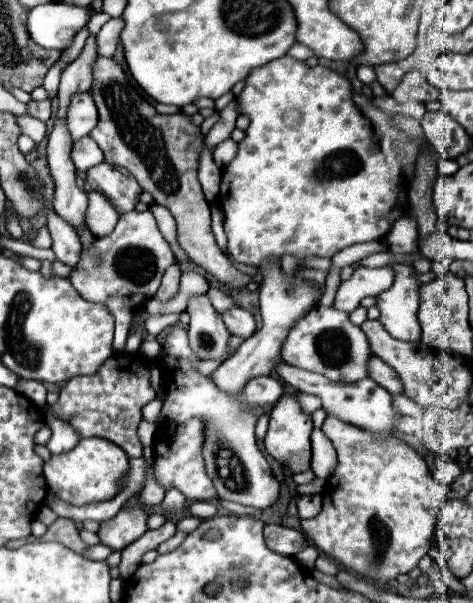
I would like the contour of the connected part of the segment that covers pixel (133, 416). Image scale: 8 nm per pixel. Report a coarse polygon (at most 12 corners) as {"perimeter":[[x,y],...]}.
{"perimeter":[[111,356],[75,376],[51,412],[79,438],[139,458],[149,368]]}

